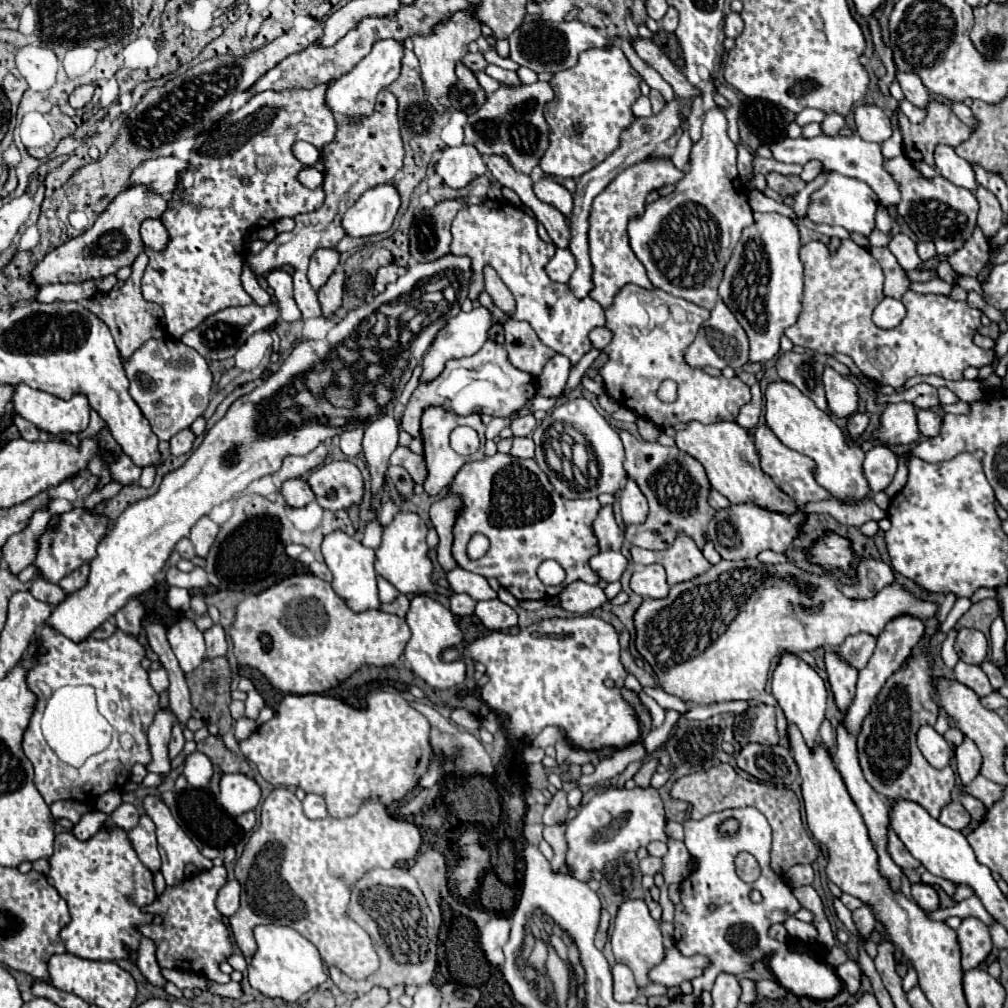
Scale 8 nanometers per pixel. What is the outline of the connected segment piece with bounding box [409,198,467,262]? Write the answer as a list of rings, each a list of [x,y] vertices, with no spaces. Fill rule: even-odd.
[[[463,198],[441,200],[431,210],[421,210],[409,228],[409,250],[417,262],[427,262],[449,252],[451,222],[465,206]]]

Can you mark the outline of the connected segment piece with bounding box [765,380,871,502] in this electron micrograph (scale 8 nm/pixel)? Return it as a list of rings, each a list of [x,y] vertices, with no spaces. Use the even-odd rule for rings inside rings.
[[[777,380],[777,382],[769,382],[767,390],[765,390],[765,420],[767,420],[767,426],[773,430],[773,434],[791,450],[797,450],[809,458],[813,458],[817,462],[817,482],[827,488],[837,500],[857,500],[857,498],[865,498],[871,494],[869,486],[867,486],[867,480],[863,476],[863,458],[865,458],[865,452],[861,450],[861,446],[847,446],[847,440],[843,438],[843,432],[841,428],[831,420],[831,416],[823,410],[819,410],[811,398],[807,398],[801,390],[797,390],[793,384],[789,382],[783,382],[783,380]]]

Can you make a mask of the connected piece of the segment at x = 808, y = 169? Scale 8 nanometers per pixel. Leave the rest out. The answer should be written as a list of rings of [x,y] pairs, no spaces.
[[[809,160],[805,166],[803,166],[803,172],[801,172],[801,178],[805,180],[805,182],[809,182],[809,180],[813,180],[819,172],[823,170],[823,166],[821,166],[821,162],[817,162],[817,160]]]

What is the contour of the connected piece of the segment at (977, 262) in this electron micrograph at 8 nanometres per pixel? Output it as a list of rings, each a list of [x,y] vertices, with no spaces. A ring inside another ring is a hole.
[[[975,228],[973,236],[953,254],[949,254],[949,264],[951,268],[961,274],[961,276],[977,276],[979,270],[987,264],[991,256],[991,246],[989,240],[985,240],[985,234],[981,228]]]

